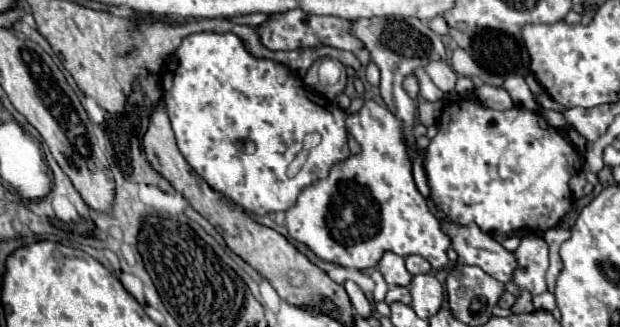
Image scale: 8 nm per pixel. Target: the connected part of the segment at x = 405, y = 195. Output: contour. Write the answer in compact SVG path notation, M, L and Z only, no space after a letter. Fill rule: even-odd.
M367 100L363 108L355 114L347 114L347 128L351 136L359 142L361 154L349 156L345 162L335 164L331 168L329 178L315 182L299 194L297 204L287 210L285 226L289 236L295 242L305 244L317 258L333 264L341 264L345 268L365 270L379 262L385 250L391 250L399 256L419 254L423 256L435 270L447 264L447 250L451 246L451 238L441 230L441 222L429 212L425 198L419 194L413 174L411 160L407 156L407 144L401 130L401 122L383 106Z

